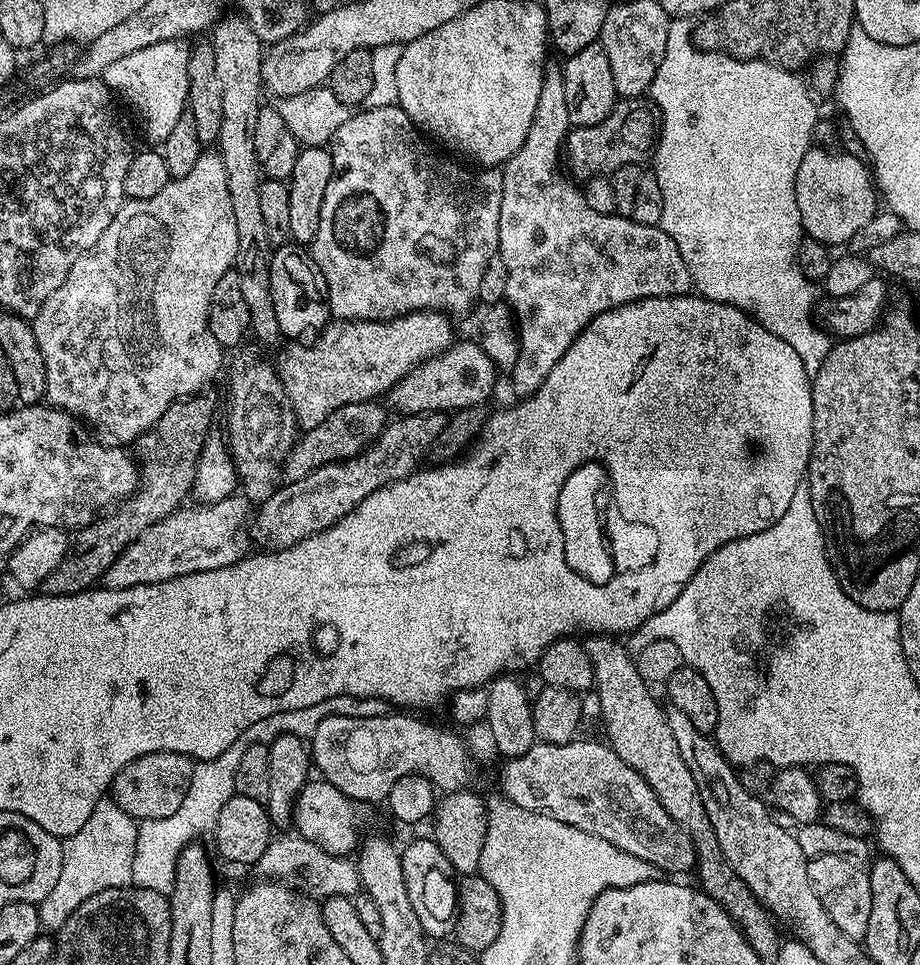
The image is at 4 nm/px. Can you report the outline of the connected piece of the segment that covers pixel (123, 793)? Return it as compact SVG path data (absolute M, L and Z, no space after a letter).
M177 752L146 754L130 762L112 779L111 799L137 822L170 818L170 814L174 814L178 806L182 806L182 798L186 798L186 790L190 790L193 767L194 761L191 758Z

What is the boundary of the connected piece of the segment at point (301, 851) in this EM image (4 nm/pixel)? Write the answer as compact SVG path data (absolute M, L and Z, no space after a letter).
M280 834L272 839L270 846L266 846L266 854L262 854L262 858L258 858L258 862L254 866L254 872L260 875L257 877L263 878L268 882L290 881L291 887L295 888L296 891L305 893L313 898L327 898L329 896L347 896L352 898L361 891L359 870L349 857L326 854L326 850L314 846L314 842L302 838L299 834L284 835L288 834Z

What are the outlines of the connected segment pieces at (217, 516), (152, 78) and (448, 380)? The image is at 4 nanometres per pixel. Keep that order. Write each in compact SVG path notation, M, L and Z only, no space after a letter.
M233 494L213 504L200 504L196 508L181 506L162 522L150 526L104 572L105 588L129 588L143 584L166 582L170 578L182 578L186 574L198 574L202 570L218 570L244 559L246 549L246 525L250 520L248 500L241 494Z
M179 39L166 40L146 46L146 50L134 50L134 54L126 54L126 58L118 58L118 62L106 66L102 77L104 85L136 111L136 120L148 140L163 142L170 130L174 130L178 118L185 115L188 102L186 62L189 51L189 45L184 45Z
M468 340L453 343L451 348L424 360L417 368L412 368L386 393L386 404L396 414L417 412L443 412L451 414L460 408L491 401L496 388L498 369L481 350L479 343Z

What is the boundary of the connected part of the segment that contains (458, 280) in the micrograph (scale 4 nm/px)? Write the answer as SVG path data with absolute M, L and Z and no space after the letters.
M397 103L390 106L371 106L349 115L342 126L332 136L330 151L332 154L332 181L326 186L326 198L322 202L322 218L318 218L318 234L312 239L310 255L324 285L328 288L328 310L338 320L392 320L408 312L468 312L479 301L478 286L482 282L482 273L486 271L486 262L500 251L498 242L498 218L502 210L502 171L499 167L473 170L463 168L444 156L439 156L430 145L412 119L400 109Z

